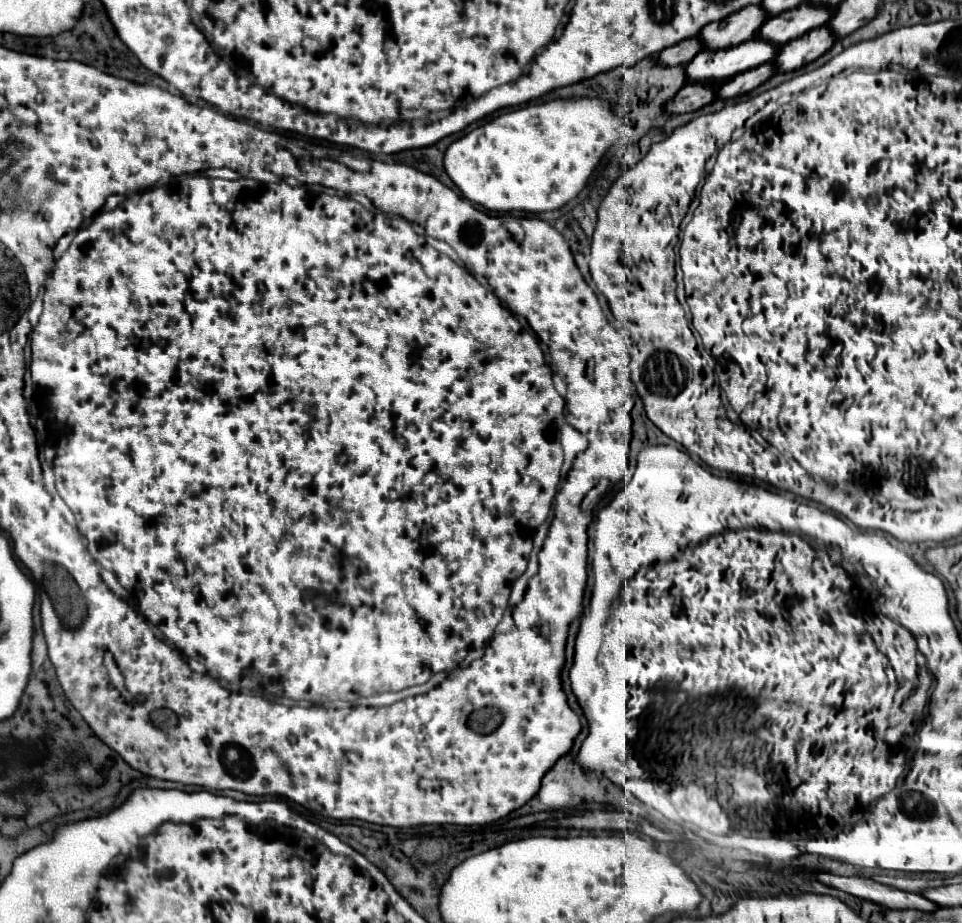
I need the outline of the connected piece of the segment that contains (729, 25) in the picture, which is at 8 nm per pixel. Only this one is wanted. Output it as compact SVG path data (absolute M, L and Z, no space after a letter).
M759 5L743 7L743 11L731 13L729 17L703 27L697 39L707 51L719 51L723 47L729 49L743 41L753 39L755 31L763 25L763 19L767 19L767 15Z

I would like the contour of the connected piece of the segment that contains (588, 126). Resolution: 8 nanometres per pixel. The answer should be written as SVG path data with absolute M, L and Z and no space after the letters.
M601 99L506 107L478 121L477 126L481 127L470 126L471 133L469 126L459 132L455 143L445 151L447 175L469 201L487 210L529 213L553 211L569 203L585 187L607 147L619 139L621 129L619 117Z

